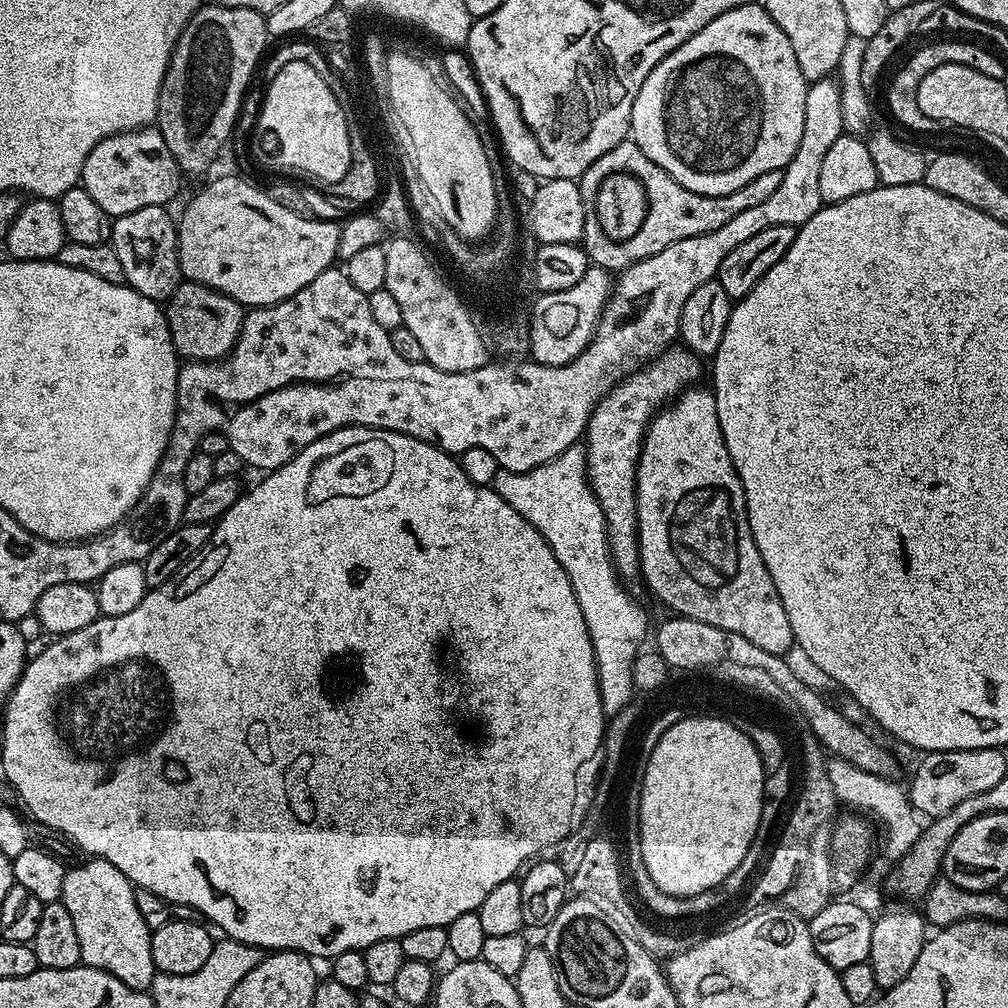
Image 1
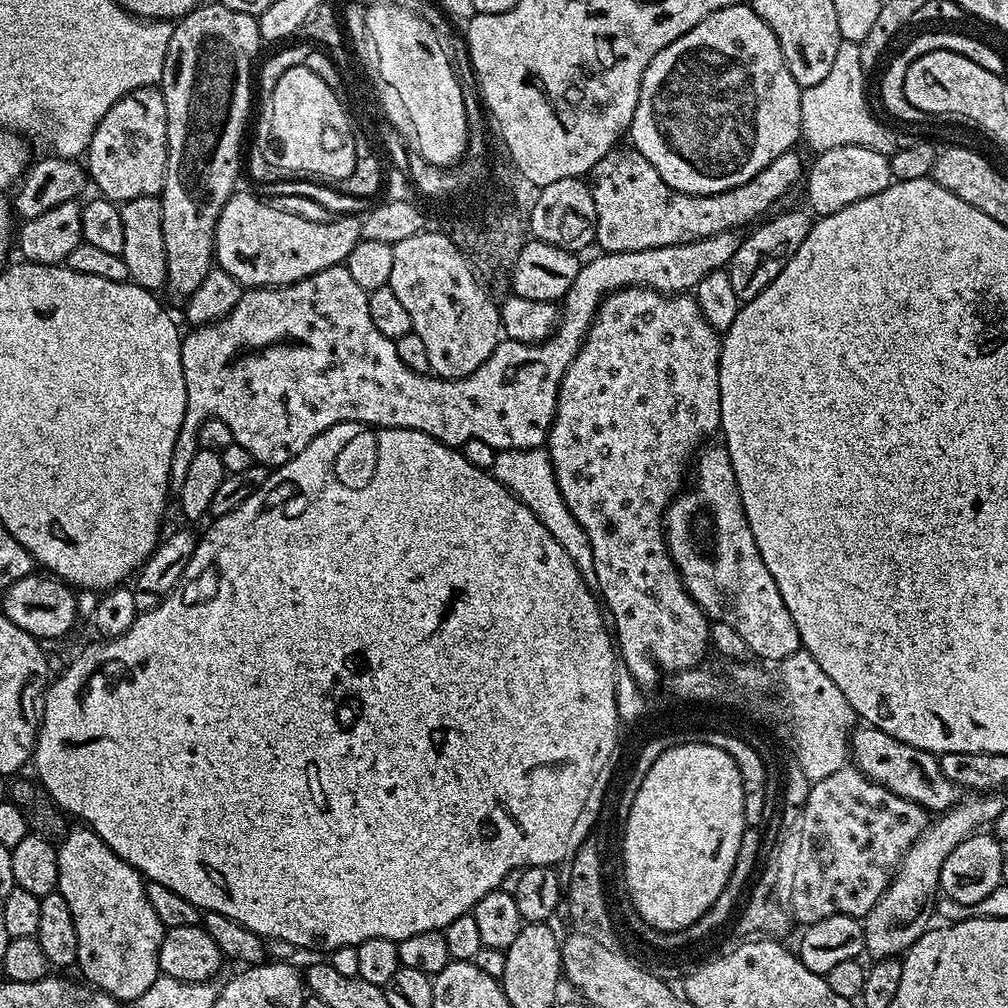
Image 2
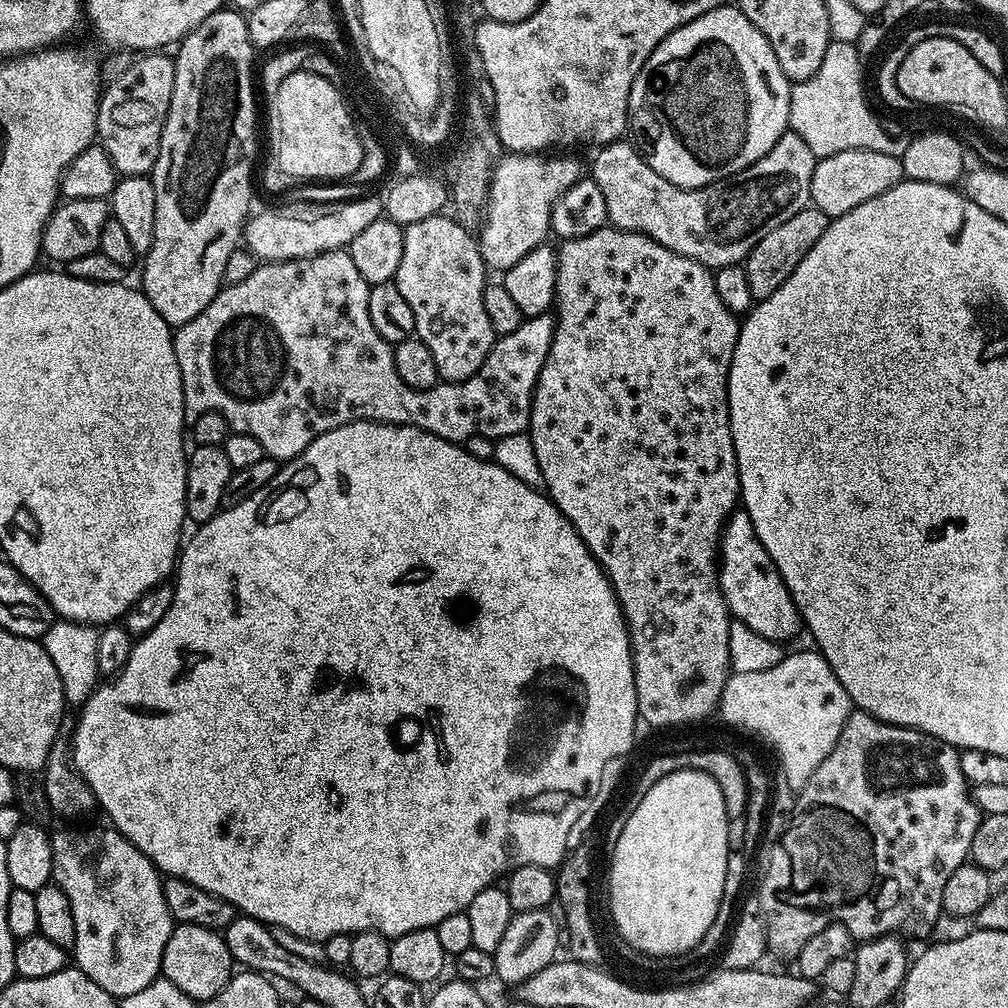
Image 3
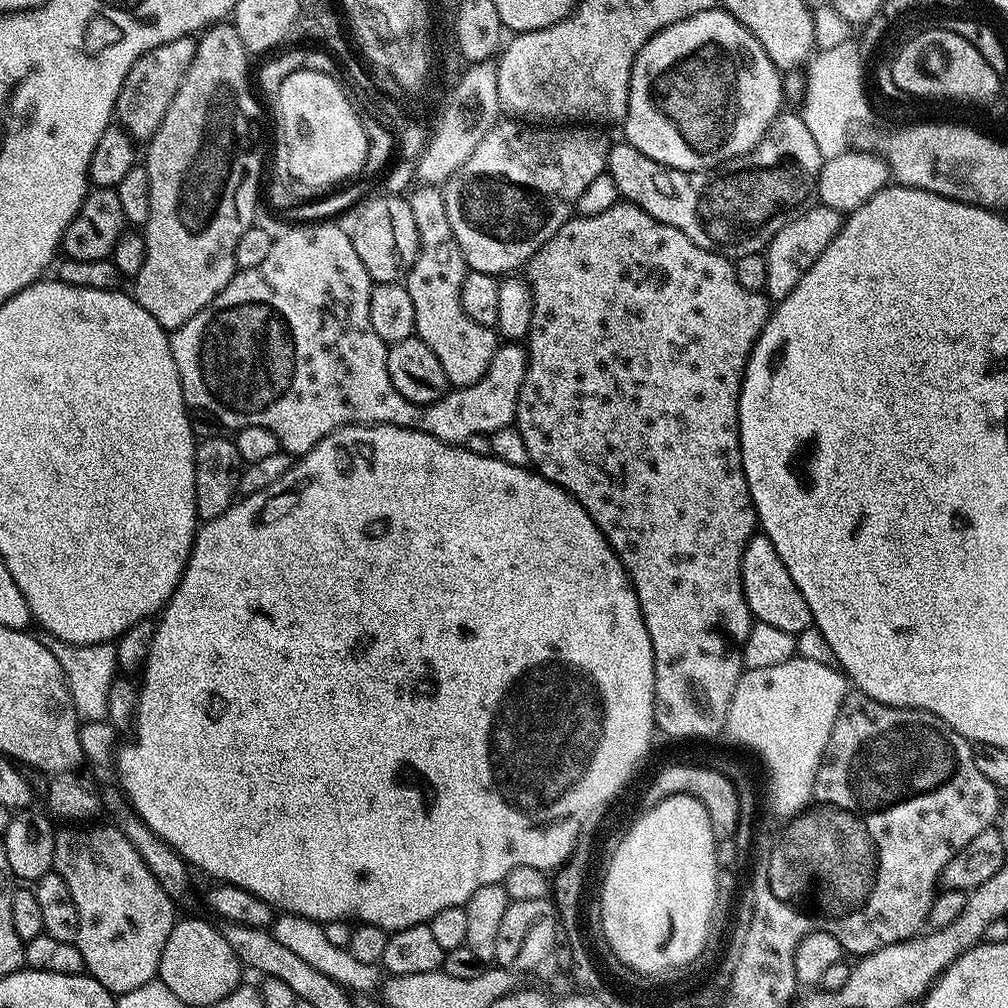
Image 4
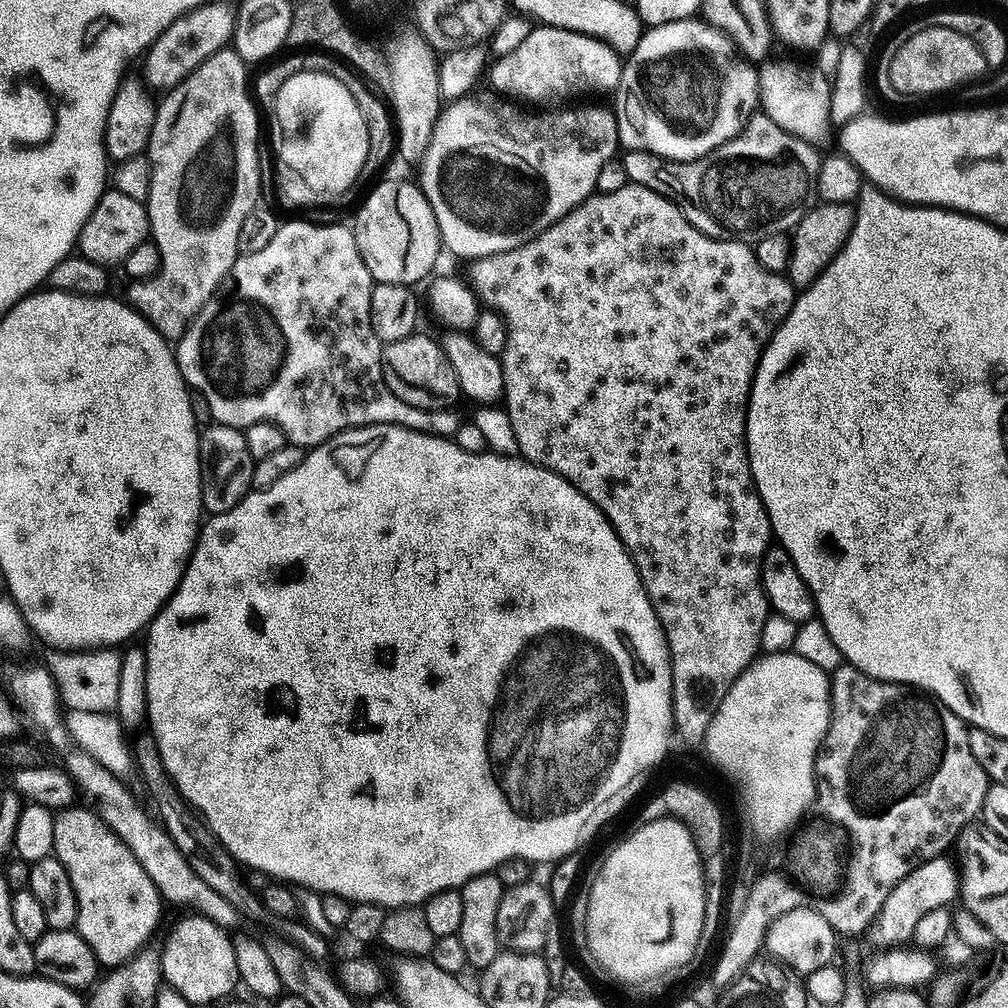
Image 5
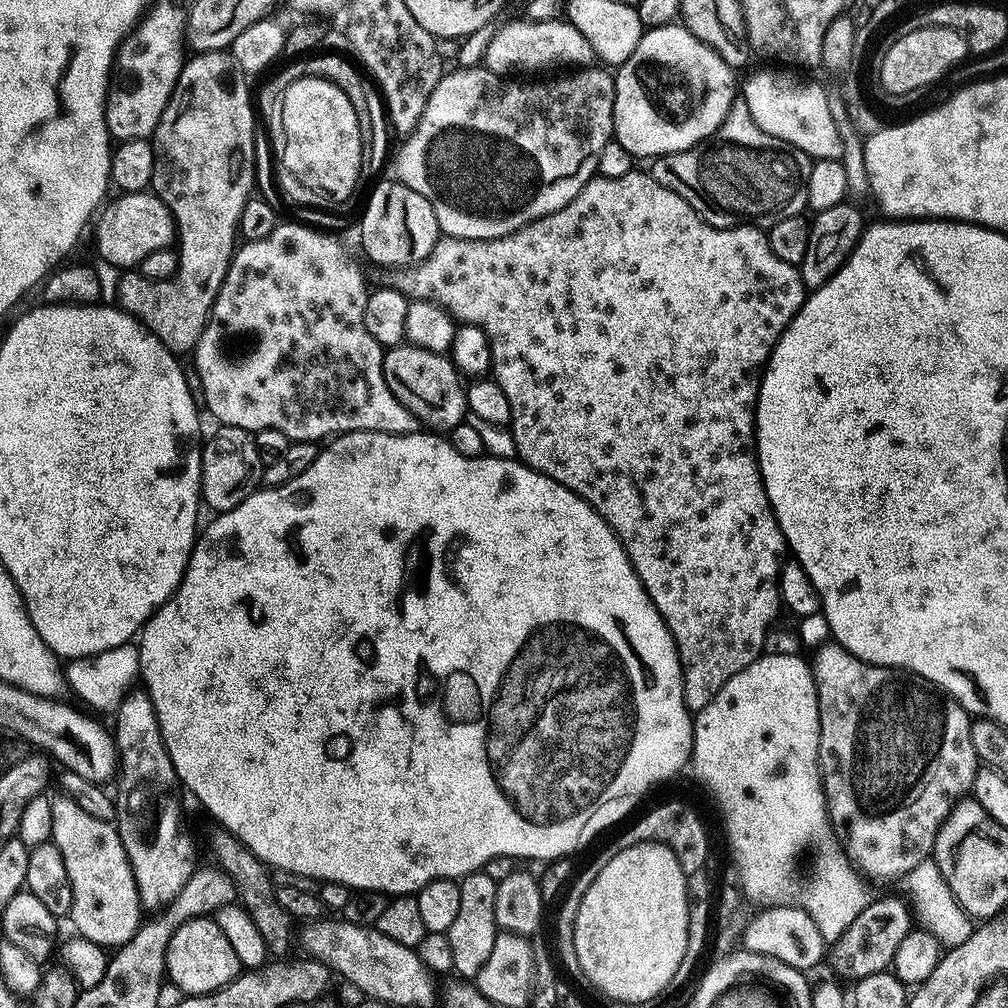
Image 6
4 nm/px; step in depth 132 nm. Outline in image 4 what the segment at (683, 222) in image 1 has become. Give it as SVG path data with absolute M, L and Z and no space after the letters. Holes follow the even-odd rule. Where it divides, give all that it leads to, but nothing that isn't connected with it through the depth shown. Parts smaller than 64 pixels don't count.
M613 143L609 147L606 172L607 175L614 178L614 186L618 186L621 197L627 203L646 210L646 214L650 214L650 218L654 218L658 222L666 222L666 226L674 226L674 216L676 216L676 228L682 230L682 234L686 234L686 238L690 238L690 242L702 246L702 250L710 250L719 256L735 258L763 252L774 238L774 234L778 234L778 230L782 230L782 226L786 226L790 222L794 222L794 218L806 214L806 210L813 208L818 200L819 178L812 178L810 172L798 162L798 158L794 158L792 154L786 154L784 158L778 158L778 162L774 166L766 168L766 166L750 164L746 174L718 182L716 194L724 196L724 198L716 208L716 216L712 216L712 182L708 182L708 178L704 178L704 176L698 178L700 186L696 188L696 198L692 198L694 186L692 186L692 190L686 188L686 214L688 214L686 220L696 220L696 224L692 222L692 224L679 224L678 226L678 194L684 192L682 170L668 168L664 164L654 162L654 158L646 158L646 154L642 154L642 150L638 150L633 144L619 143ZM724 186L728 186L728 188L724 188ZM706 190L710 190L710 194L706 194ZM674 192L676 192L676 202L674 202ZM704 198L708 200L708 206L706 206ZM696 208L698 208L698 212L706 212L704 208L708 208L708 214L702 214L704 218L710 216L710 220L702 220L704 230L710 234L712 240L720 240L720 242L712 242L712 240L698 242L696 236L698 236L698 216L700 214L694 214ZM690 210L692 210L692 214L690 214ZM754 228L762 230L766 236L752 236L754 232L750 232L750 230L754 230Z

